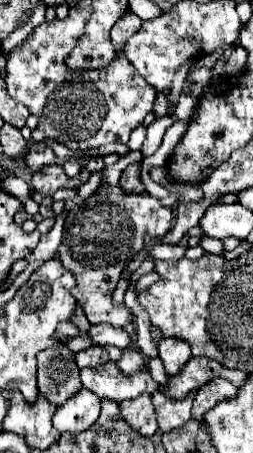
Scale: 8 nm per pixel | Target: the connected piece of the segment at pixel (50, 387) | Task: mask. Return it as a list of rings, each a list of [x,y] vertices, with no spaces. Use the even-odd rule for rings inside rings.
[[[57,345],[37,355],[37,387],[55,407],[63,405],[81,389],[75,353],[67,345]]]

